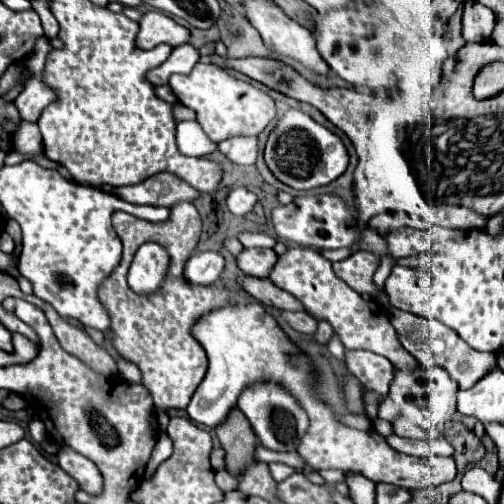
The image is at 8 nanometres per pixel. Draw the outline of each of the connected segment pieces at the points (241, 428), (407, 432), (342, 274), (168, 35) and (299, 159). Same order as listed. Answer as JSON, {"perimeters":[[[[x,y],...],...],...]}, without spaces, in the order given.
{"perimeters":[[[[238,407],[230,411],[230,415],[220,423],[216,429],[216,435],[222,443],[222,449],[226,451],[226,469],[238,477],[240,469],[254,461],[254,449],[256,449],[256,435],[248,423],[248,419],[242,415]]],[[[398,415],[392,421],[392,429],[394,429],[394,435],[398,435],[398,437],[408,437],[408,439],[424,439],[426,437],[426,433],[418,425],[410,423],[404,415]]],[[[358,251],[352,257],[348,257],[346,261],[334,263],[332,269],[338,275],[338,279],[342,279],[356,293],[370,293],[386,309],[390,309],[390,301],[386,299],[386,293],[378,293],[376,287],[374,287],[374,283],[372,283],[372,275],[378,269],[378,265],[380,265],[380,257],[376,253]]],[[[150,11],[146,17],[138,21],[138,25],[140,25],[136,37],[138,49],[152,49],[162,43],[170,47],[178,47],[190,39],[190,31],[186,27],[178,25],[160,11]]],[[[288,109],[278,125],[270,131],[264,159],[274,177],[296,191],[310,191],[328,185],[338,179],[348,167],[348,151],[342,139],[300,109]]]]}

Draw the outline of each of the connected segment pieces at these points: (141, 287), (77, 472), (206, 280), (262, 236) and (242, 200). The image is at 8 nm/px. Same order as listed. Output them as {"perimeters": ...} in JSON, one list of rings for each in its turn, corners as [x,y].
{"perimeters":[[[[144,243],[138,249],[130,271],[128,271],[128,285],[138,293],[156,291],[162,285],[162,277],[166,275],[168,255],[156,243]]],[[[62,447],[62,453],[58,457],[58,465],[62,465],[62,469],[78,481],[82,491],[92,493],[92,495],[98,495],[102,491],[100,471],[94,467],[94,463],[90,463],[86,457],[72,451],[70,447]]],[[[216,251],[194,253],[186,261],[184,279],[192,285],[210,285],[218,279],[222,269],[224,269],[224,257],[220,253]]],[[[240,231],[236,237],[244,247],[270,247],[272,249],[276,245],[274,237],[266,233],[258,233],[258,231]]],[[[244,187],[232,189],[232,191],[228,193],[228,197],[226,197],[226,205],[228,205],[228,209],[230,209],[234,215],[246,215],[246,213],[250,213],[256,201],[258,201],[258,197],[256,197],[252,191],[244,189]]]]}

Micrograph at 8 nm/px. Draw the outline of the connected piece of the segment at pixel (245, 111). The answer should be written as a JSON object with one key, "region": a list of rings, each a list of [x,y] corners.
{"region":[[[196,63],[188,75],[172,75],[168,85],[172,87],[176,99],[196,113],[196,121],[214,143],[230,137],[258,135],[276,117],[274,101],[266,93],[258,91],[246,81],[232,77],[226,69],[216,65]]]}

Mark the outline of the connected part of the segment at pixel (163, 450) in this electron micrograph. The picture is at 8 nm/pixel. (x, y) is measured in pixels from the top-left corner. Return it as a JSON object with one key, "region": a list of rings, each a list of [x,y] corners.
{"region":[[[162,433],[162,435],[160,435],[160,439],[158,439],[158,443],[156,443],[156,447],[154,447],[154,453],[152,453],[150,461],[148,461],[146,479],[152,479],[152,475],[154,475],[156,467],[158,467],[160,463],[164,463],[170,455],[172,455],[172,439],[170,439],[166,433]]]}

